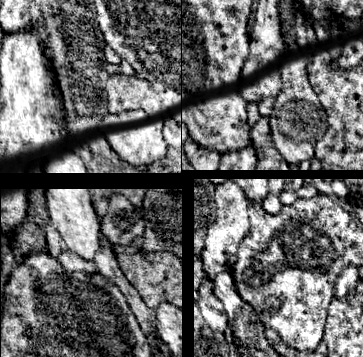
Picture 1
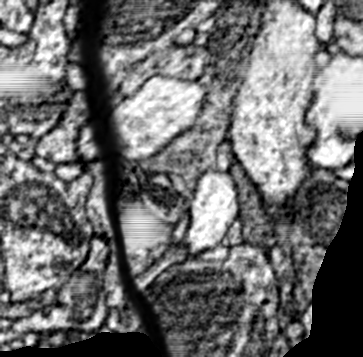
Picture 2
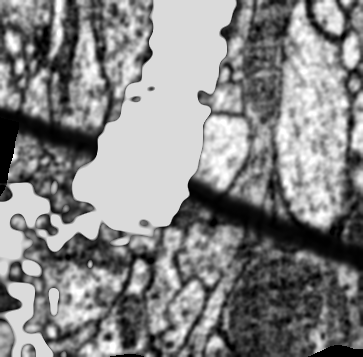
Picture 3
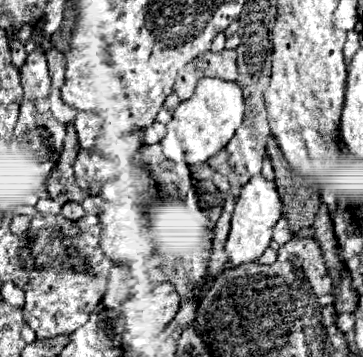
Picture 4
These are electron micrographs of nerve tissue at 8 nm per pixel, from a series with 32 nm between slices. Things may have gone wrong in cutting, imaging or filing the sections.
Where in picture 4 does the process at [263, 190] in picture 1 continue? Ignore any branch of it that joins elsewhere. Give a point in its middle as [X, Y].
[93, 172]

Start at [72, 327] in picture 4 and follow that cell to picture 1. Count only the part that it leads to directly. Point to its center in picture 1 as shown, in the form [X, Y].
[287, 269]

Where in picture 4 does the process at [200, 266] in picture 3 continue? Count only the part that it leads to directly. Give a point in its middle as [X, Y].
[182, 260]

